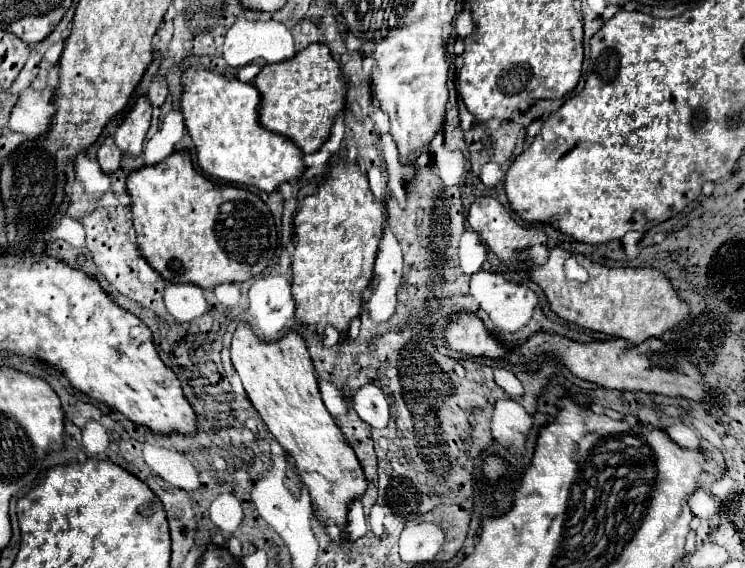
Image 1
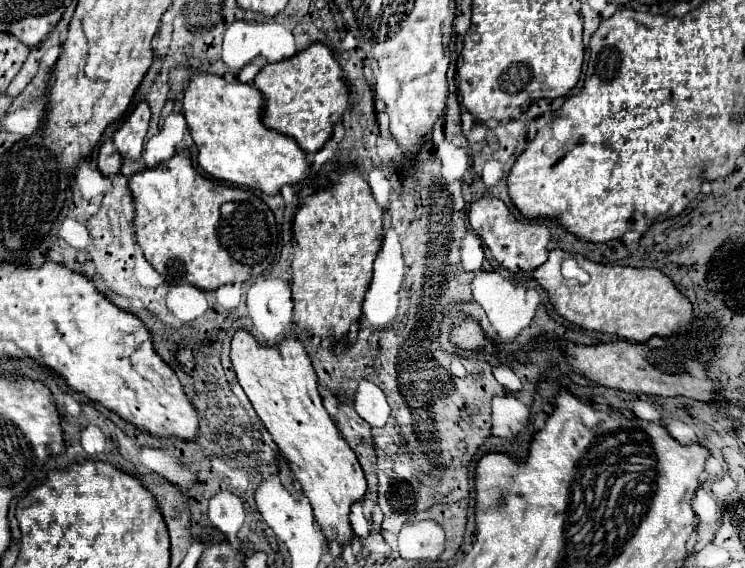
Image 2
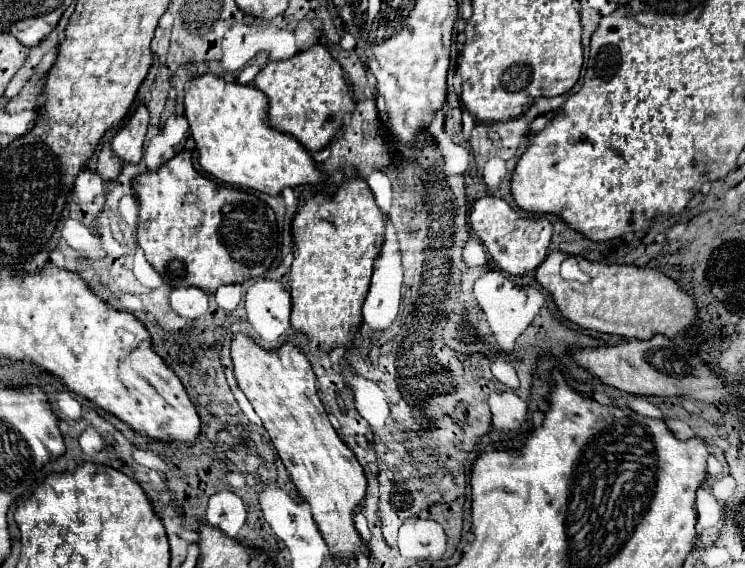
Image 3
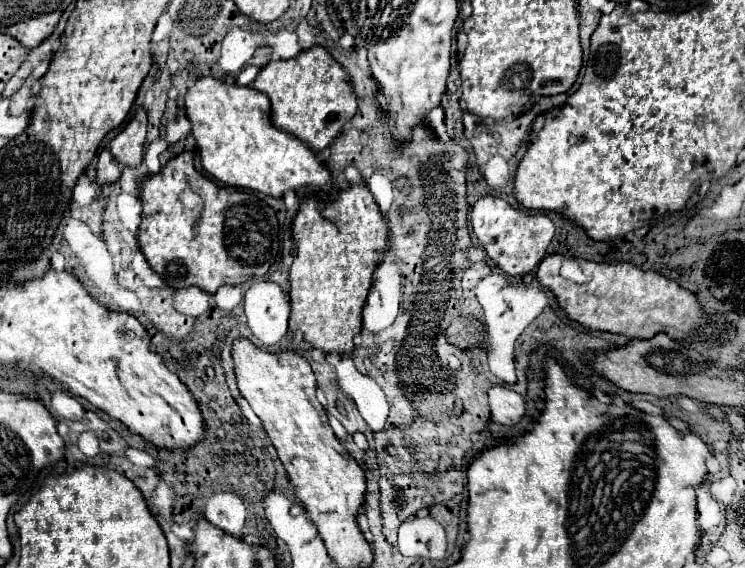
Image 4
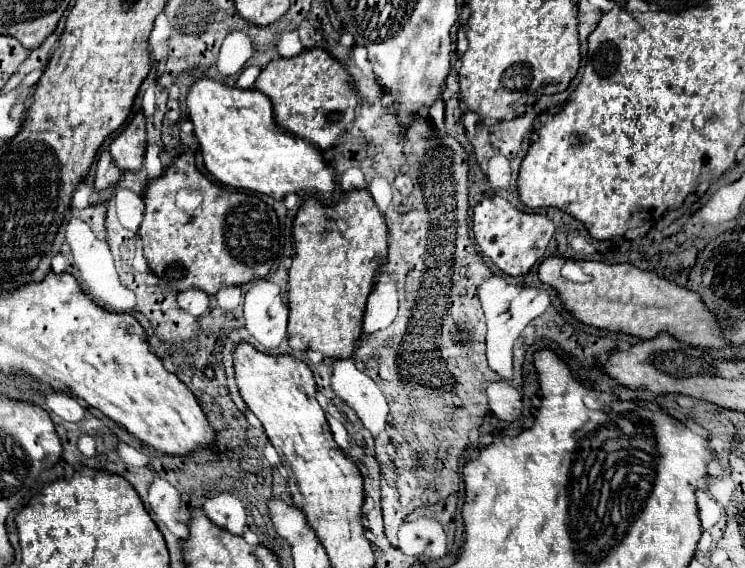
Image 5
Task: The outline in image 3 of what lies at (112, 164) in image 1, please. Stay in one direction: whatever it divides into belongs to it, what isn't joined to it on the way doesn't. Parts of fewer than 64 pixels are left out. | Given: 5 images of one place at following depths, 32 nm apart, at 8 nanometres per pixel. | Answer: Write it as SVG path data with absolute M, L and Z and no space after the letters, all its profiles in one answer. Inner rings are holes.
M104 144L100 154L98 154L98 174L104 178L104 180L114 180L118 174L120 174L120 158L112 152L112 146L110 144Z

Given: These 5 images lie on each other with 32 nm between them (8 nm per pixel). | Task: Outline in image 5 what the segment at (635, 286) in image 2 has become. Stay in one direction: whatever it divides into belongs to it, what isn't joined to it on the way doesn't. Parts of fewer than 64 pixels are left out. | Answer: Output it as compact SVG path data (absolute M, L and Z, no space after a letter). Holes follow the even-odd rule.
M560 256L546 258L538 268L538 278L544 284L552 286L558 292L564 308L586 326L608 332L622 332L642 340L654 338L660 332L668 332L670 336L686 344L698 344L704 348L728 346L728 340L718 330L716 318L708 310L704 310L704 304L700 304L700 296L678 286L676 282L658 276L656 272L640 270L632 264L604 264L580 260L582 270L592 276L592 280L576 284L562 278L562 264L564 258Z

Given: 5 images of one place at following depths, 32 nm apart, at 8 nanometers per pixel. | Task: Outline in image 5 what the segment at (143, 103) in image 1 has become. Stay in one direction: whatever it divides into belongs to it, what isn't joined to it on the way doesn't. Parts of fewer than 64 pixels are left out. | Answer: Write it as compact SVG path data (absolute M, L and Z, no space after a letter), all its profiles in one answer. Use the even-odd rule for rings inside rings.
M138 112L128 126L112 140L110 154L120 170L138 170L146 148L146 116Z

